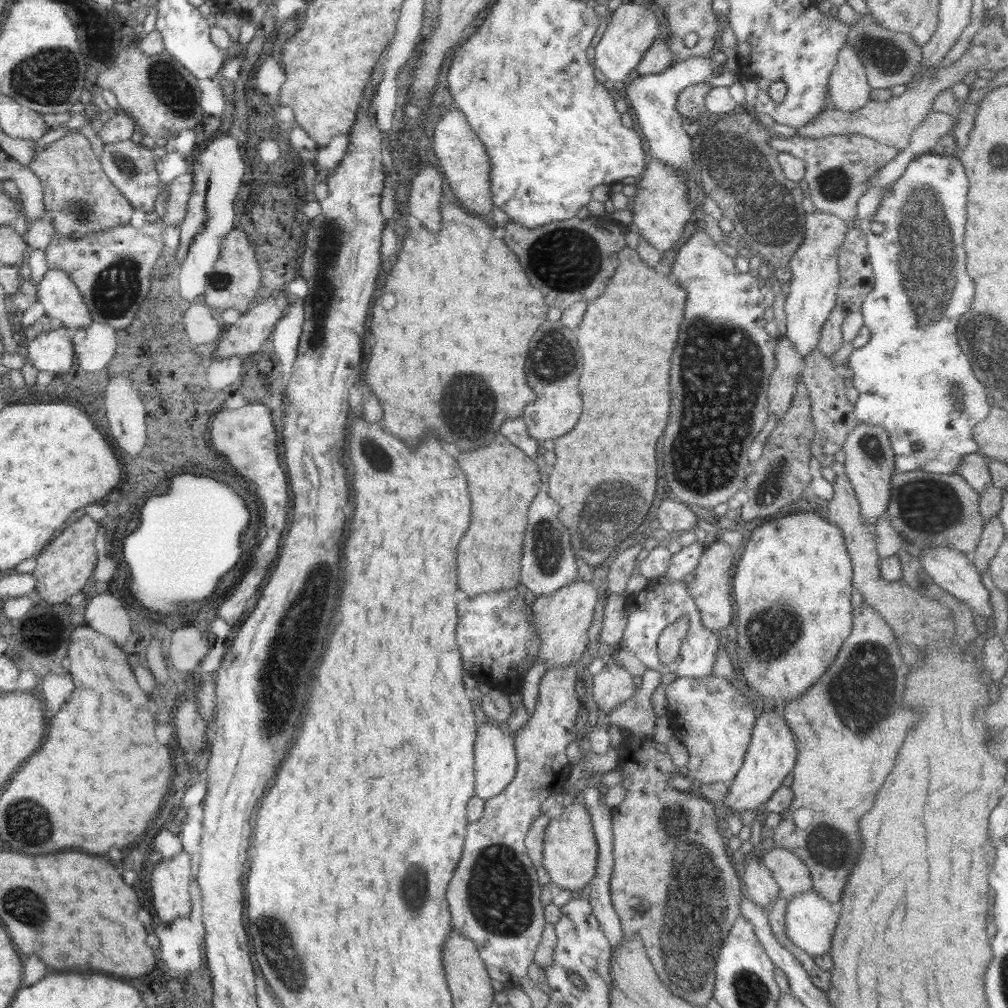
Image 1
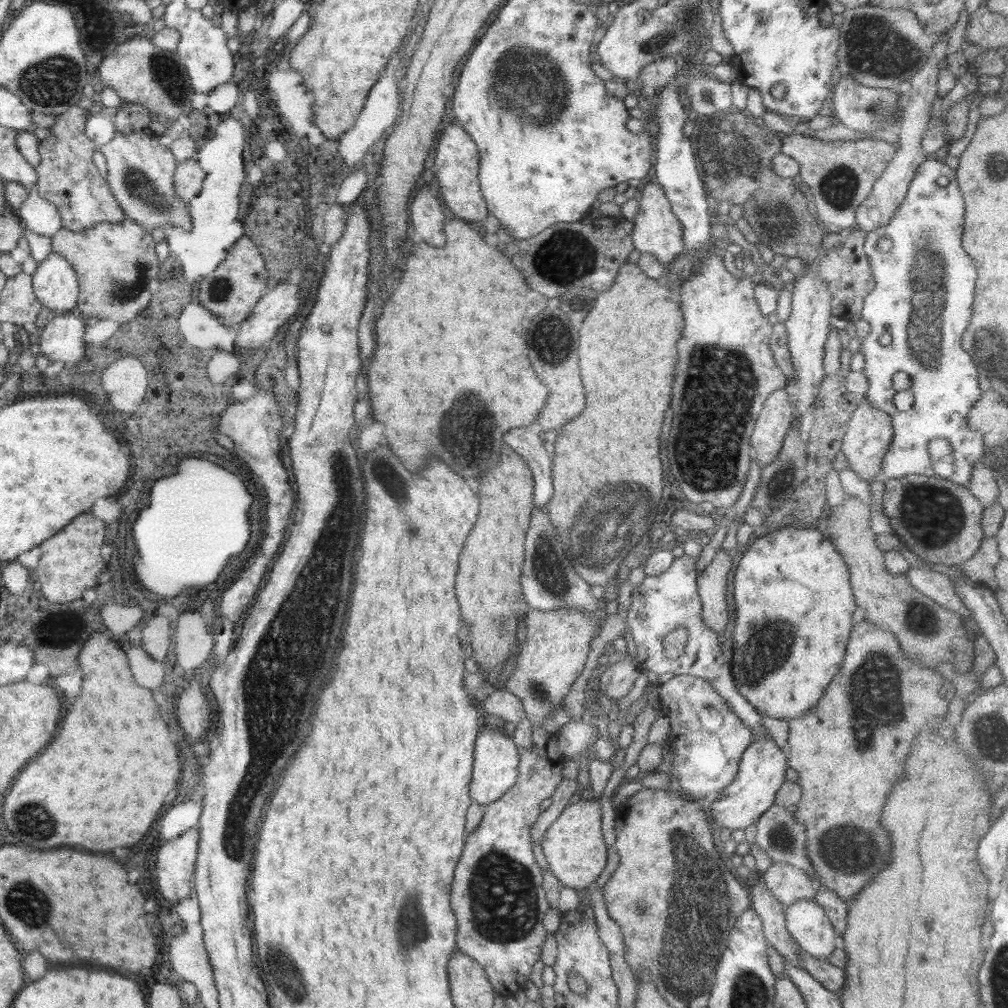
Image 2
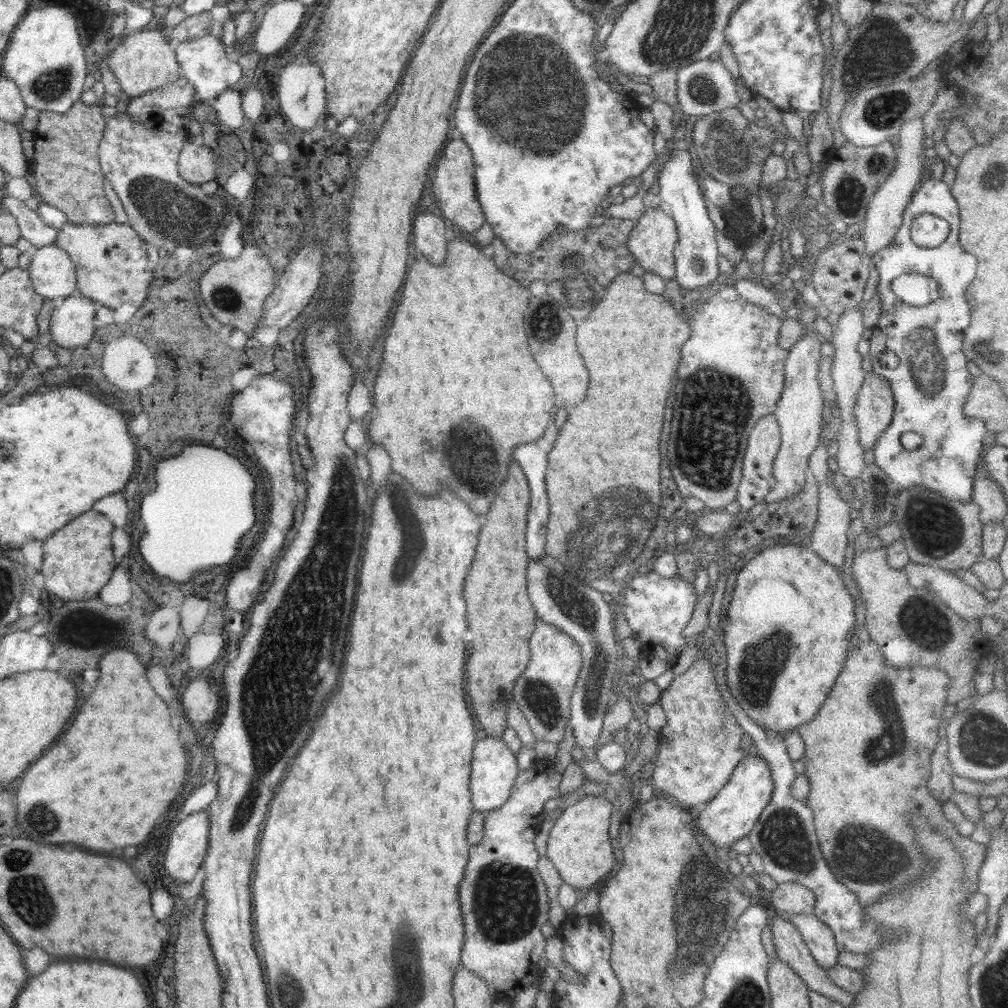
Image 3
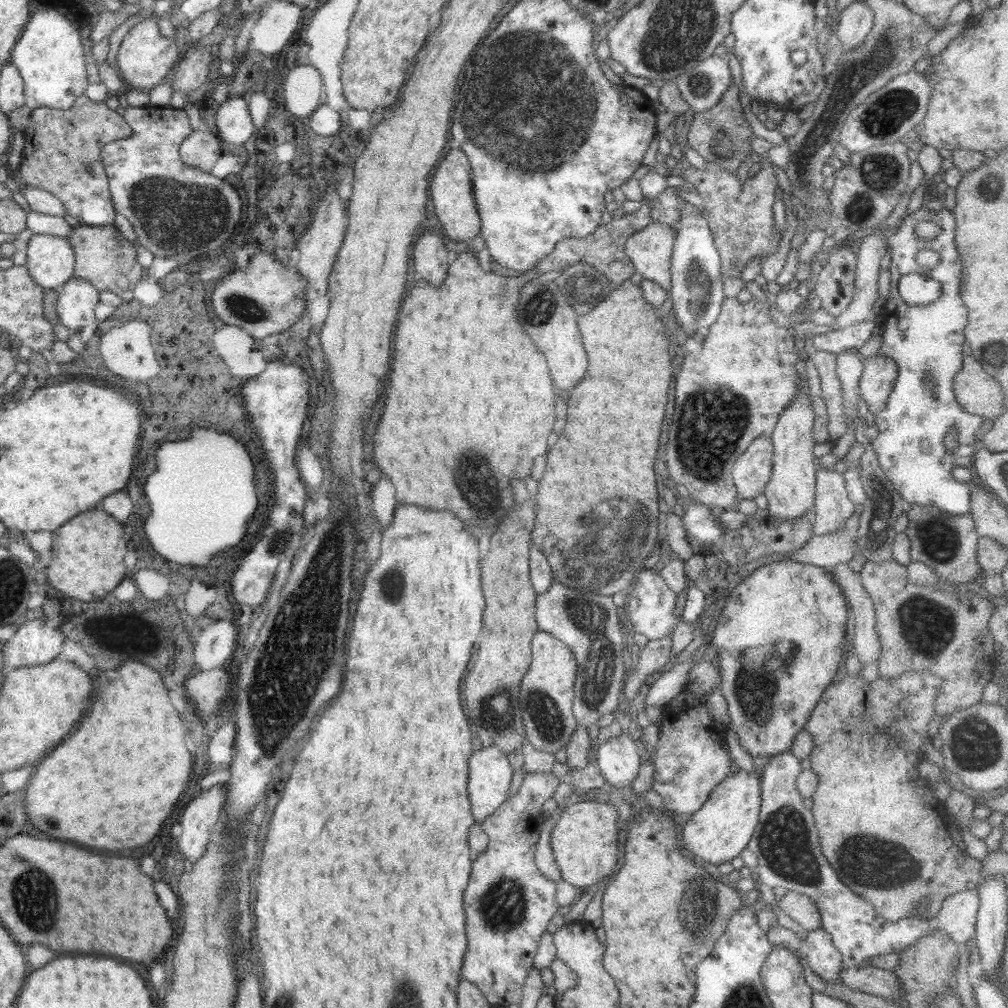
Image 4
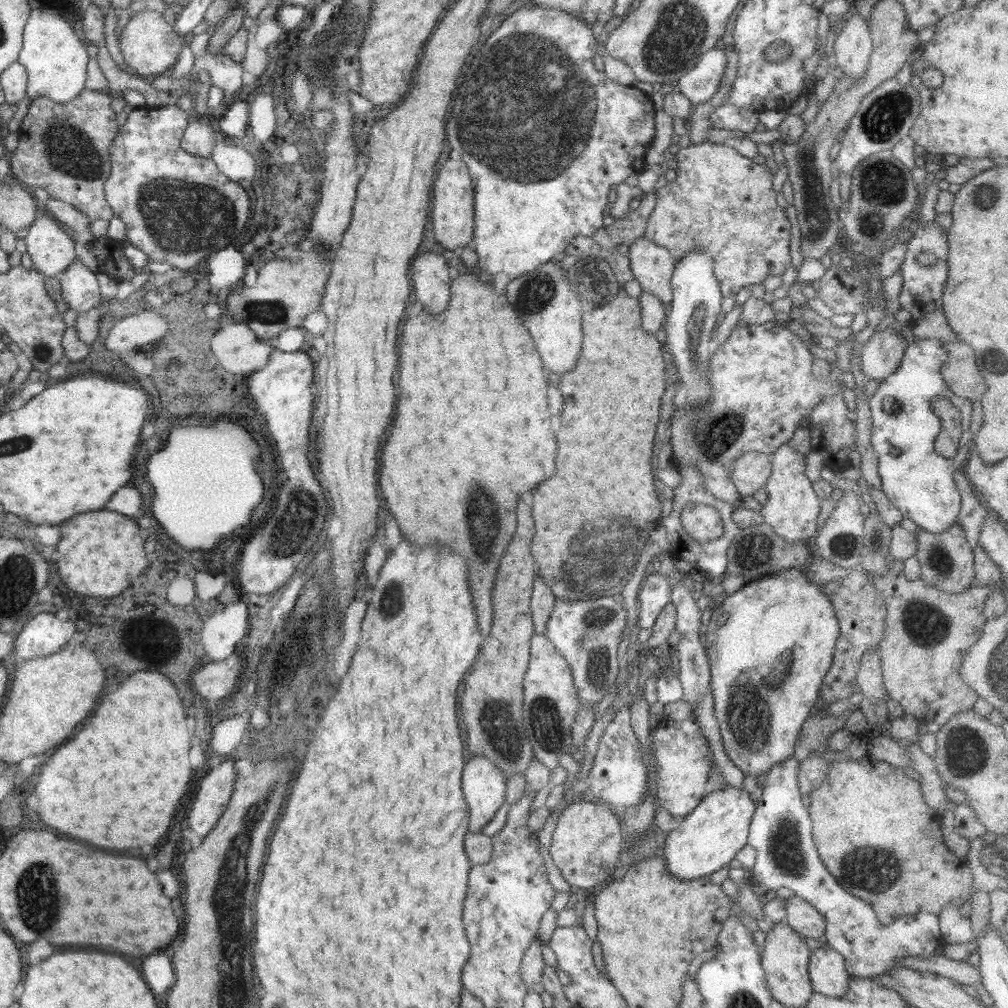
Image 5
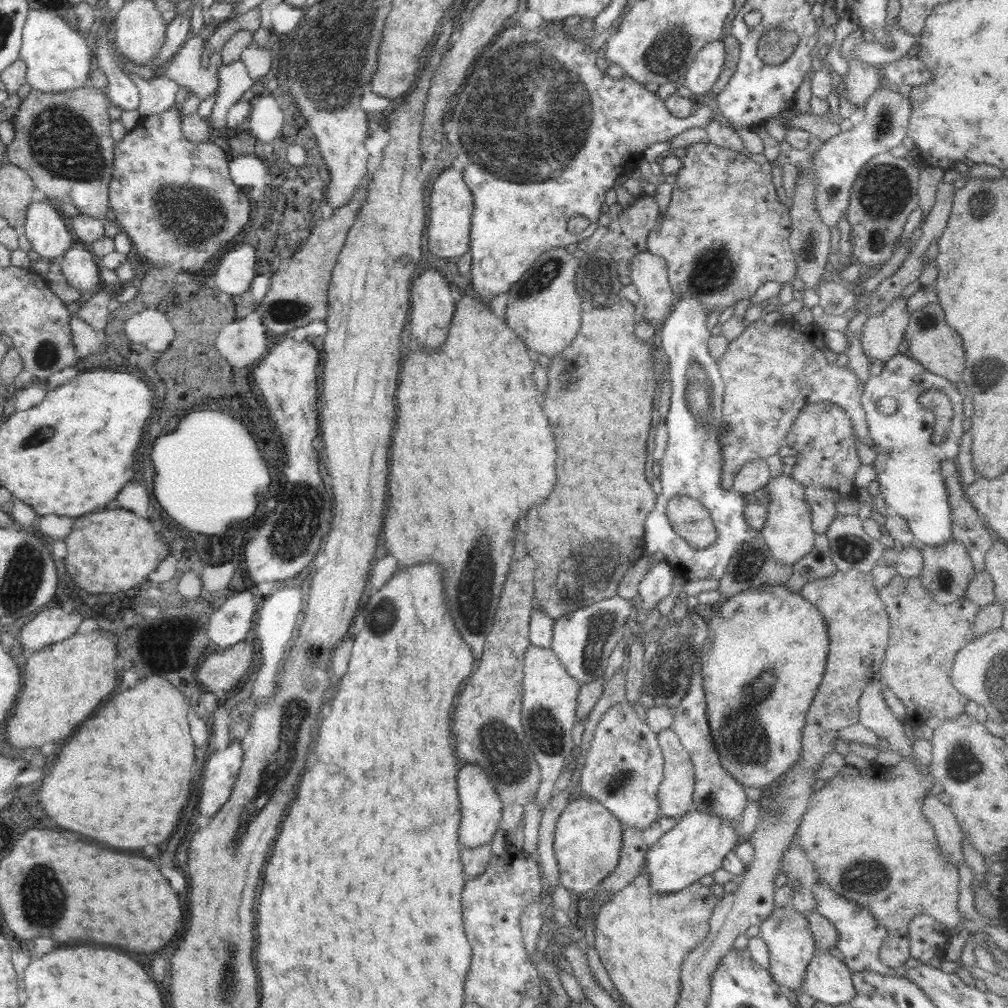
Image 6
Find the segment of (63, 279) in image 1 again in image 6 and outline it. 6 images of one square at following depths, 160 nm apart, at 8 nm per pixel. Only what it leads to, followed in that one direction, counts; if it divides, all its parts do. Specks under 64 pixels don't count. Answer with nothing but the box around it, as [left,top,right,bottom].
[21,199,75,262]

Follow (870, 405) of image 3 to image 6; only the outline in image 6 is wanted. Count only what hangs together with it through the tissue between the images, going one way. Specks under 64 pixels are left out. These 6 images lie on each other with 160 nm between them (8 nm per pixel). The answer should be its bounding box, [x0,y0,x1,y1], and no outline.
[862,296,909,362]

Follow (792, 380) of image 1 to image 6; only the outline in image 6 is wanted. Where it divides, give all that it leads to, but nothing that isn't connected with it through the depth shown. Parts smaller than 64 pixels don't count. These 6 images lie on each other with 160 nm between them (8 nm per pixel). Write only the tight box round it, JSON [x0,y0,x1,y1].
[732,458,770,496]

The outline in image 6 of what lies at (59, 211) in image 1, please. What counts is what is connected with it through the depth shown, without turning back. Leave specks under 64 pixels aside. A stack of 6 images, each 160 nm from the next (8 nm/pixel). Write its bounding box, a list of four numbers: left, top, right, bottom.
[7,85,116,219]

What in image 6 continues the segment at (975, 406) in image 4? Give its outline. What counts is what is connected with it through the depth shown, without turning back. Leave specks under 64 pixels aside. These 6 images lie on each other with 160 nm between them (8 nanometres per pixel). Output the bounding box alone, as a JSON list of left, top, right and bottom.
[904,303,966,385]

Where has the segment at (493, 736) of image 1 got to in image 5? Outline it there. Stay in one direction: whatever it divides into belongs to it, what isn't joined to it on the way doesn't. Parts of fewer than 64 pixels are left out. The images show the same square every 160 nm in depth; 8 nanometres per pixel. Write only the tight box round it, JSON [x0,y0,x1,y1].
[462,755,506,832]

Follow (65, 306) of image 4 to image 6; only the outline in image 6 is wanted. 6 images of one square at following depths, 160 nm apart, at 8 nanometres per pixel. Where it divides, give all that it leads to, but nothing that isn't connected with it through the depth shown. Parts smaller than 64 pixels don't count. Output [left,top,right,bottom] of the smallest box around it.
[58,240,104,293]

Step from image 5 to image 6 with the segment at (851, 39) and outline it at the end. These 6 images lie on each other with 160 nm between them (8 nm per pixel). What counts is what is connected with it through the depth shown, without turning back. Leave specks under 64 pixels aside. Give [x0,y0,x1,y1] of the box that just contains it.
[842,59,883,111]

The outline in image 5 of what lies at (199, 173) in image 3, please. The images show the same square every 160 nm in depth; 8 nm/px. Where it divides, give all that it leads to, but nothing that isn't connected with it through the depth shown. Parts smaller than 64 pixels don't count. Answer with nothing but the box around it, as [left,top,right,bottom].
[181,118,215,158]

